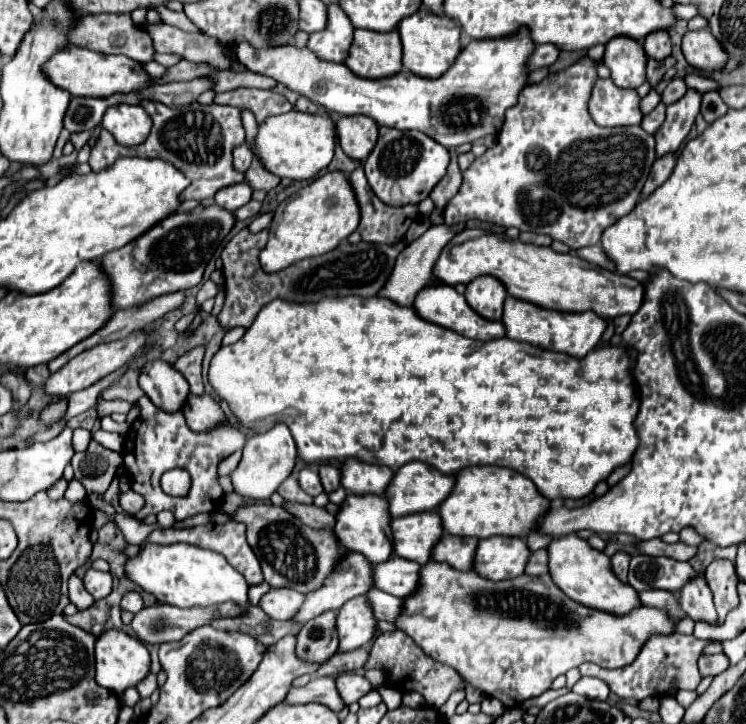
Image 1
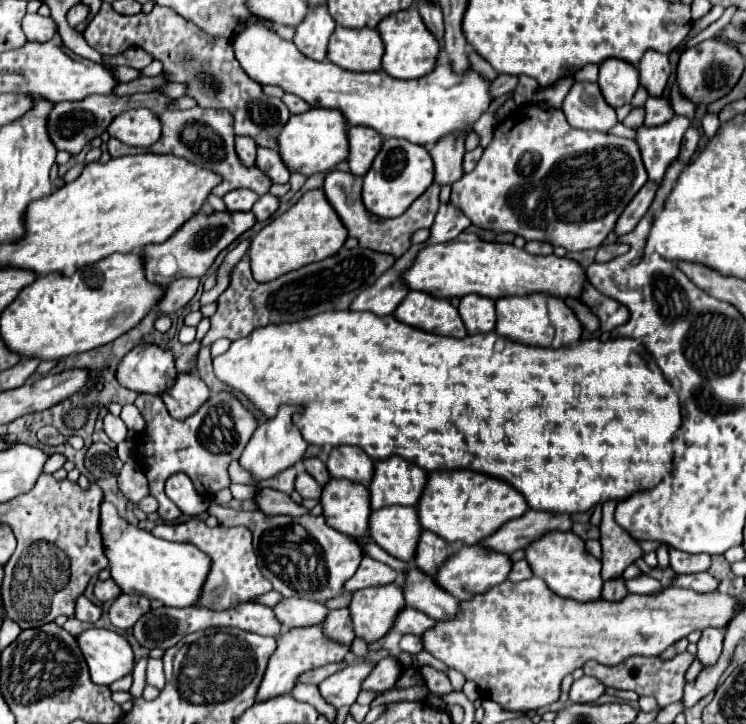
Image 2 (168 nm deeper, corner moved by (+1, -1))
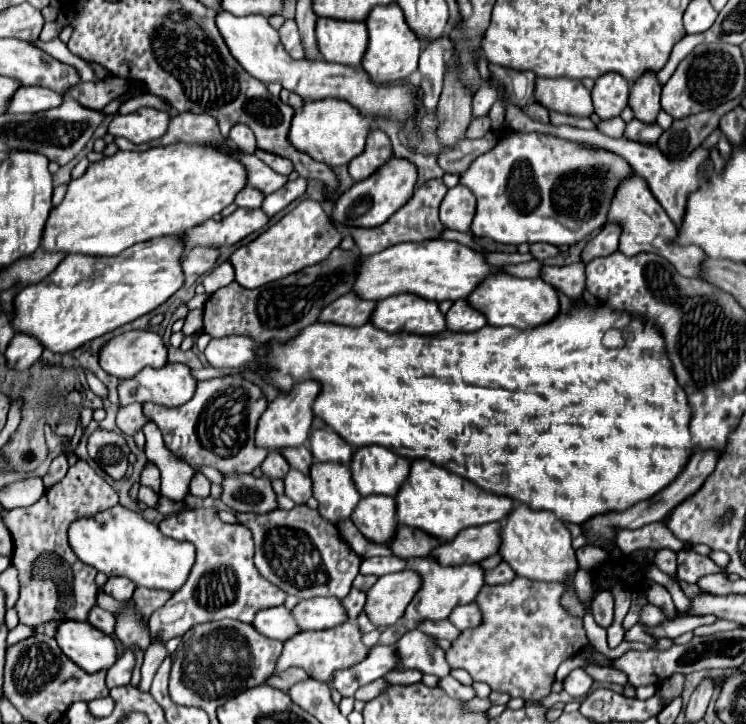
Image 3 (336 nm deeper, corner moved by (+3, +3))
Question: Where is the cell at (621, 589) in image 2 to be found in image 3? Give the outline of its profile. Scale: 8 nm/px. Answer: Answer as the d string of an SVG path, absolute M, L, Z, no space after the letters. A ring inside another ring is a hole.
M599 592L591 604L591 612L595 622L601 628L609 628L613 624L613 596L611 592Z

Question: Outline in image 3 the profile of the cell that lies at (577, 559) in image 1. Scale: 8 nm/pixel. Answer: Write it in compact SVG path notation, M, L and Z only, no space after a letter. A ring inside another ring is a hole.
M519 504L509 512L499 538L499 556L513 568L513 572L517 572L517 576L545 582L565 582L565 576L577 572L571 534L561 520L551 516L551 512L537 512L527 508L527 504Z

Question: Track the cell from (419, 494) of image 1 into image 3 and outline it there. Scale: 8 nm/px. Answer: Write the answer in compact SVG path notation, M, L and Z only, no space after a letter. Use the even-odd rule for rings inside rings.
M367 446L353 452L349 468L351 478L355 480L355 488L359 488L361 496L395 496L399 484L403 484L407 476L409 460L395 456L383 446Z

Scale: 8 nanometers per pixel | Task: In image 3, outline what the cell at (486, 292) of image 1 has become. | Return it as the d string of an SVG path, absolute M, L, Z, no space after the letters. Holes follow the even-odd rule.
M465 300L453 302L451 310L445 314L447 330L451 332L475 332L487 324L485 316L471 308Z

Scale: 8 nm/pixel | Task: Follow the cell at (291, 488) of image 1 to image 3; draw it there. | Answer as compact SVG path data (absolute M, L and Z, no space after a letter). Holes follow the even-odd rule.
M269 452L269 456L263 460L261 464L261 470L267 478L283 478L287 472L289 472L289 464L287 460L281 456L281 454L273 454Z

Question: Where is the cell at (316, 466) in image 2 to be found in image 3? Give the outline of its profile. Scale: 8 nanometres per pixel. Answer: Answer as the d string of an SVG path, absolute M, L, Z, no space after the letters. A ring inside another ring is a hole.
M299 446L299 448L287 448L287 452L281 452L283 458L291 464L291 468L307 474L311 464L313 464L313 456L309 452L307 446Z

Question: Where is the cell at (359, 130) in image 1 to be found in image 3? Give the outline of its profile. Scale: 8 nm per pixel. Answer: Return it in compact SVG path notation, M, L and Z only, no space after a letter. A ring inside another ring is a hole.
M375 128L367 140L365 152L349 162L349 174L355 182L365 180L391 158L393 158L393 148L391 148L387 134L381 132L379 128Z

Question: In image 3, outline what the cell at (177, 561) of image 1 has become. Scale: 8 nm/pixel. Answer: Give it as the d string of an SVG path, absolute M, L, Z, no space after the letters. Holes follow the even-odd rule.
M121 504L103 510L89 518L79 518L69 526L69 544L75 556L87 566L107 576L127 576L137 586L177 592L187 580L195 562L195 548L189 542L177 542L161 534L161 530L147 522L139 512Z

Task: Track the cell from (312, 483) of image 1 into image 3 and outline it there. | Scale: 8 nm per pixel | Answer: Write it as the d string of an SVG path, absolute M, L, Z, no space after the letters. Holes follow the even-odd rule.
M299 470L287 472L283 478L285 484L285 494L295 502L295 504L305 504L311 498L311 480L307 474Z

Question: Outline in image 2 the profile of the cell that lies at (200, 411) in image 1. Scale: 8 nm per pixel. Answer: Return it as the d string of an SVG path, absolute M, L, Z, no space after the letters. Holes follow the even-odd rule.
M177 374L173 388L163 392L161 398L173 418L185 420L209 400L209 388L197 374Z

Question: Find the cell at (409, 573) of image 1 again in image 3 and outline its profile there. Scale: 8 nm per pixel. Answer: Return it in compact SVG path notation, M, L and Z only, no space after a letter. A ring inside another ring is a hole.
M471 602L471 604L467 604L467 606L457 606L457 608L451 612L451 616L449 616L451 624L457 626L459 630L477 628L477 626L481 624L481 618L483 618L483 616L481 616L481 612L479 612L477 602Z

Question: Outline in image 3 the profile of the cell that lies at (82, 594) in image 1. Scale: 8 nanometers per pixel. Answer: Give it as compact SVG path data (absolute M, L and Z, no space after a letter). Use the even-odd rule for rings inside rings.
M95 606L95 608L91 610L89 622L91 622L97 630L105 632L107 636L113 636L113 632L115 632L115 616L109 614L109 612L105 612L105 610L101 610L99 606Z

